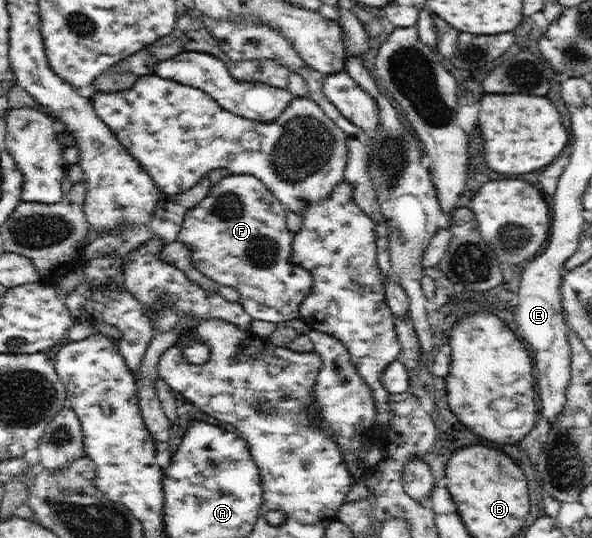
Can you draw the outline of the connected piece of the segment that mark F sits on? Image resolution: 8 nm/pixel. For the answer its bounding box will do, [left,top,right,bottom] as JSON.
[177,174,313,324]

